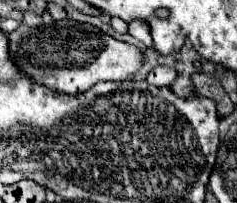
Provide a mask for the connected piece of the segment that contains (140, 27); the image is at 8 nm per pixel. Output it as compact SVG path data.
M136 19L136 21L132 21L130 23L130 31L128 31L132 37L136 37L138 41L142 41L146 47L152 47L154 43L152 43L152 37L150 37L150 29L148 29L148 25L144 23L144 21L140 21L140 19Z

